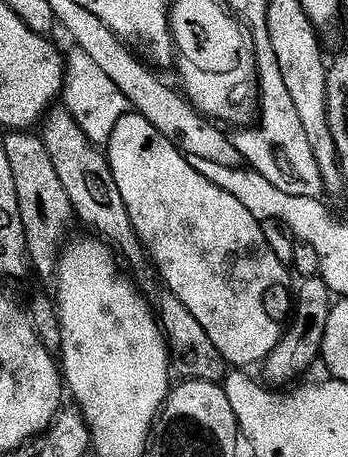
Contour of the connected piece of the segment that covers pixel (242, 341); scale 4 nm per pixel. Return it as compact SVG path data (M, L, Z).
M128 110L121 114L117 122L114 123L113 130L105 143L105 157L113 182L116 183L125 210L128 212L129 222L143 245L150 263L152 265L155 263L155 268L159 271L160 278L165 282L163 283L165 288L184 304L185 309L189 310L194 318L197 318L197 322L201 324L202 329L208 334L209 340L213 342L213 345L216 346L228 365L247 366L243 364L255 363L255 365L258 365L264 361L281 338L285 325L292 314L293 276L289 271L288 265L283 264L281 258L277 258L277 254L273 254L269 242L265 242L261 221L253 214L249 214L249 210L245 210L245 206L241 206L241 202L237 202L237 198L233 198L233 194L228 194L226 190L221 190L221 186L213 186L213 182L209 182L209 178L201 178L201 174L197 174L197 170L193 170L193 166L189 166L187 156L179 152L177 146L169 142L164 134L159 133L137 111Z

